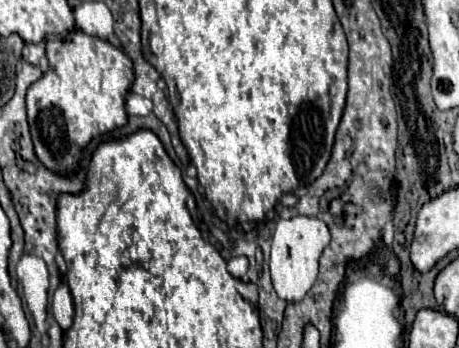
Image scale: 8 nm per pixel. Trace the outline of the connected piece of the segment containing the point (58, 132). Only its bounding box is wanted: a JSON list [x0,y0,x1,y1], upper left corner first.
[27,30,133,172]

